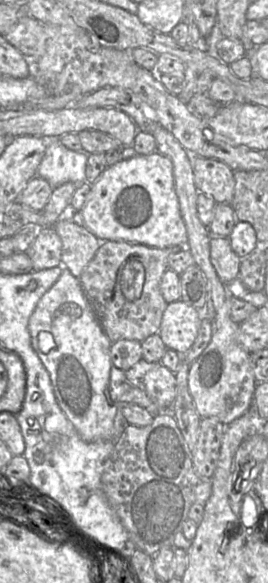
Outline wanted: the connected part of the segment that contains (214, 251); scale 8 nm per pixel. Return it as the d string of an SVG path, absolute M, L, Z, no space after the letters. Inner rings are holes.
M228 237L210 238L210 258L225 285L238 278L242 258L233 251Z

